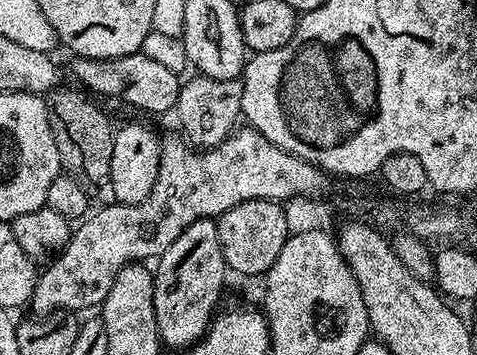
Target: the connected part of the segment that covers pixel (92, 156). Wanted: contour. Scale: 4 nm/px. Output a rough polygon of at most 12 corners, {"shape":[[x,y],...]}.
{"shape":[[77,87],[45,97],[60,162],[80,186],[112,182],[115,129]]}

